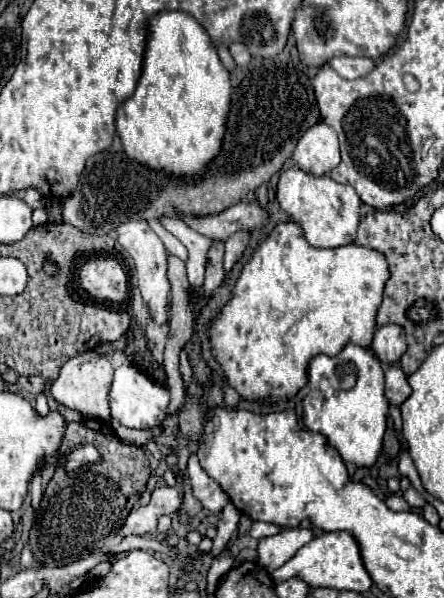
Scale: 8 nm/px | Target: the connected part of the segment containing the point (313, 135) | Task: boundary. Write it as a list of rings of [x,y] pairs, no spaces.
[[[317,122],[315,126],[311,126],[301,136],[293,152],[293,160],[301,170],[313,176],[323,176],[331,172],[341,162],[335,130],[325,122]]]

